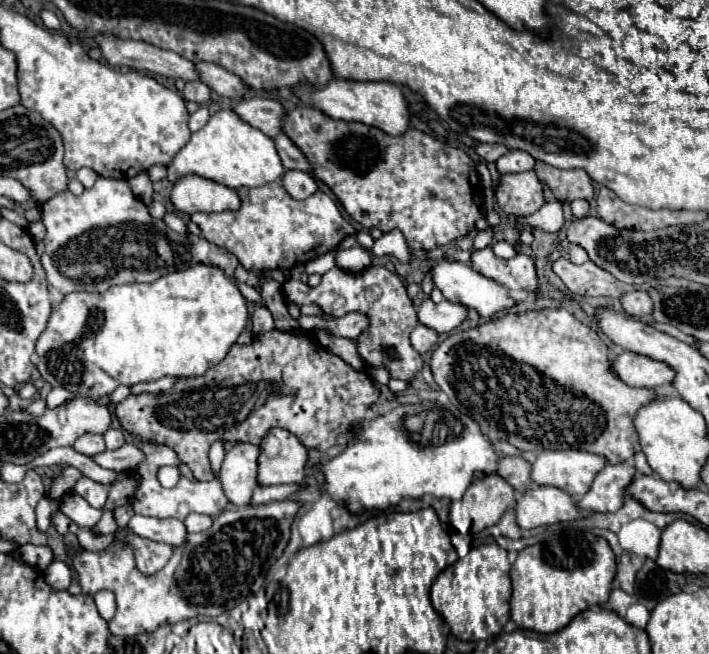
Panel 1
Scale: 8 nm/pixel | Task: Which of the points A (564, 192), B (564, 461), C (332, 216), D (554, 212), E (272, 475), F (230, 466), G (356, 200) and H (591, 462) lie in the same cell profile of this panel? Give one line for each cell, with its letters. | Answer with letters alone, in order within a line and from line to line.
A
B H
C
D
E
F
G

